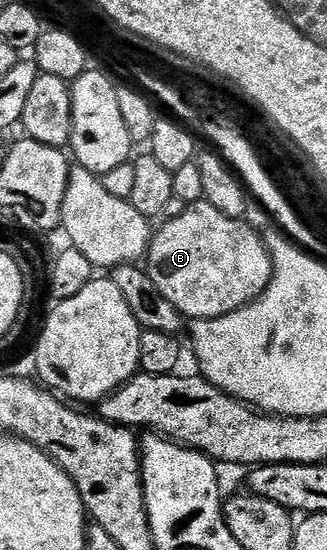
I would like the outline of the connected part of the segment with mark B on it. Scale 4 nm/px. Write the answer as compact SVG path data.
M206 201L201 203L188 203L182 208L180 215L175 215L163 228L156 230L151 236L151 244L147 247L145 256L145 270L147 276L153 281L153 285L157 285L157 290L161 293L161 297L165 297L165 301L169 301L169 305L173 305L188 320L197 319L216 319L217 317L225 317L229 313L233 313L237 309L252 303L261 292L269 285L271 280L271 255L267 251L267 244L262 234L258 235L253 228L243 219L234 219L233 217L225 217L225 213L221 213L221 209L213 209L213 205L209 205Z

